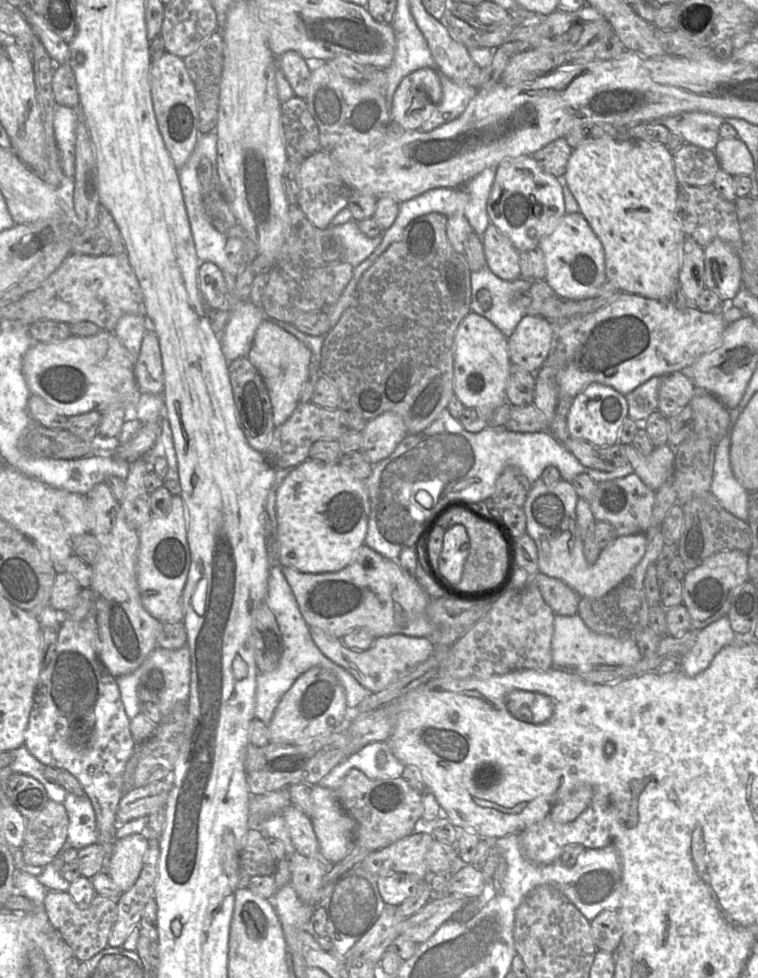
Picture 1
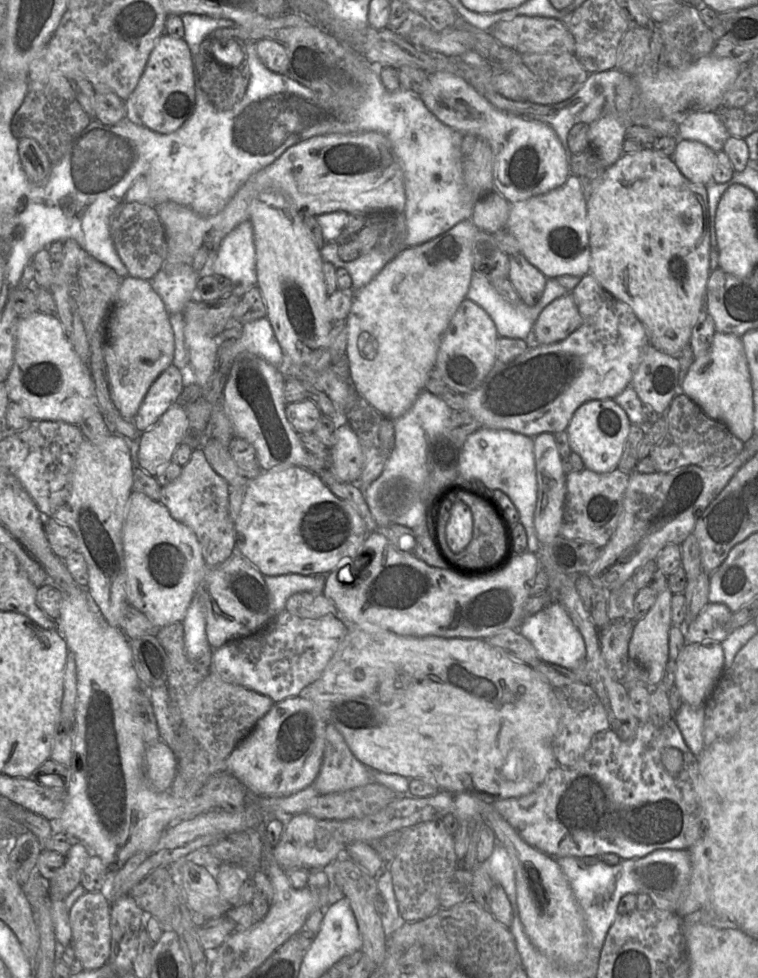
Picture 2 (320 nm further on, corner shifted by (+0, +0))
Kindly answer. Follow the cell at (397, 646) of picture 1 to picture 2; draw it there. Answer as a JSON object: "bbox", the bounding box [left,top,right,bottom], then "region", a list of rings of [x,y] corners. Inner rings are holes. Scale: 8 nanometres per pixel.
{"bbox":[286,591,336,619],"region":[[[303,591],[291,595],[286,602],[288,612],[302,618],[317,619],[329,614],[336,616],[335,605],[323,592]]]}

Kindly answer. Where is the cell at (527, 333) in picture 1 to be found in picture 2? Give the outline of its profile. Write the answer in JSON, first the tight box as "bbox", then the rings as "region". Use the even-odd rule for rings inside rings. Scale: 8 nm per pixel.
{"bbox":[531,292,582,345],"region":[[[570,292],[549,303],[537,317],[531,339],[534,344],[547,345],[567,338],[582,324]]]}

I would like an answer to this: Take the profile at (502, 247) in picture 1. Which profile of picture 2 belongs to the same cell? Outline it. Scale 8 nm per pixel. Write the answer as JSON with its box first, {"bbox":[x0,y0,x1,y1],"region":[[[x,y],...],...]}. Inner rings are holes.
{"bbox":[508,253,547,306],"region":[[[520,253],[509,256],[508,279],[521,300],[534,306],[541,298],[547,278]]]}

